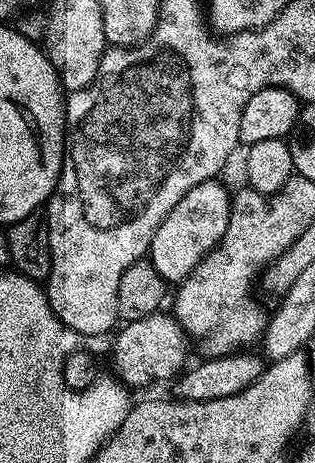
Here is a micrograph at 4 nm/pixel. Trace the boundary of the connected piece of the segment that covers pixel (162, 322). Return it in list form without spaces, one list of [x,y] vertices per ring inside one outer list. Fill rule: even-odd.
[[[157,314],[141,320],[127,321],[123,325],[124,329],[121,327],[115,333],[115,335],[117,334],[116,349],[113,350],[112,356],[116,359],[117,370],[124,372],[125,378],[123,377],[123,379],[133,389],[135,389],[134,387],[144,388],[147,384],[154,383],[155,380],[170,379],[169,381],[171,381],[173,378],[179,377],[185,367],[184,355],[187,354],[188,348],[190,352],[189,341],[175,319],[171,315],[164,315]]]

